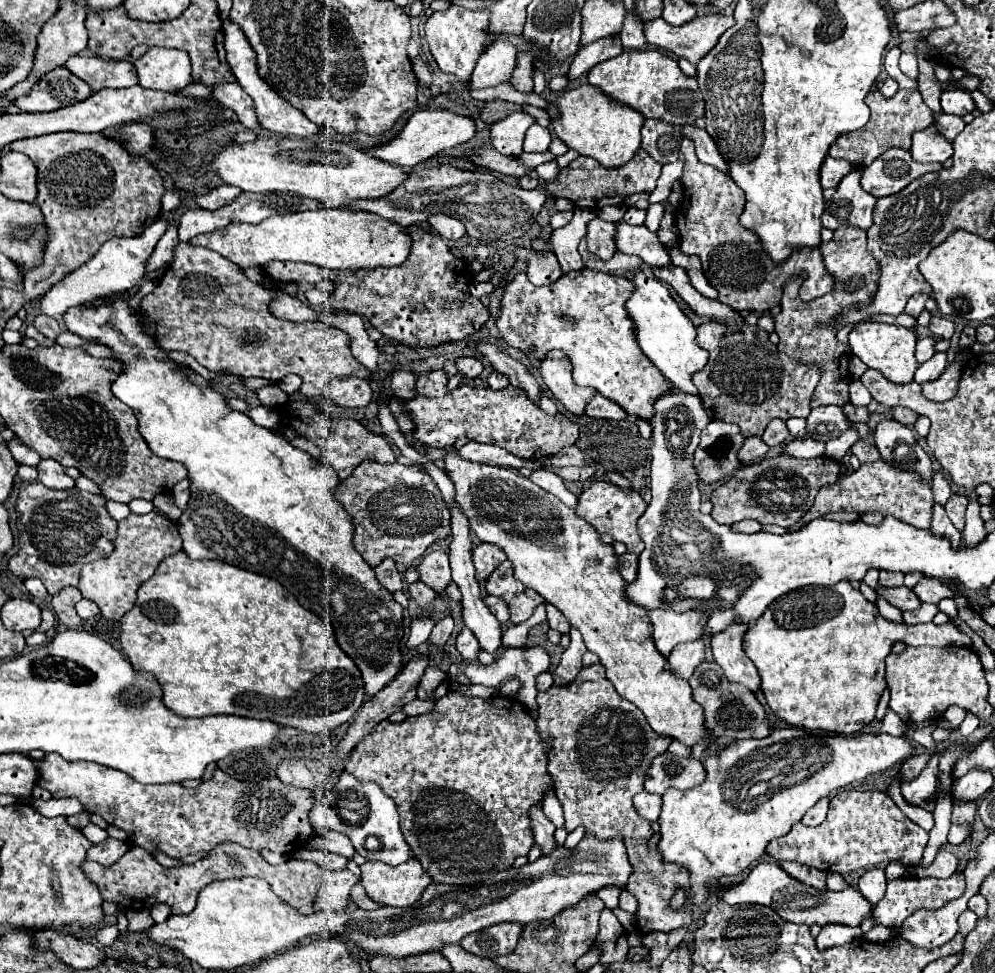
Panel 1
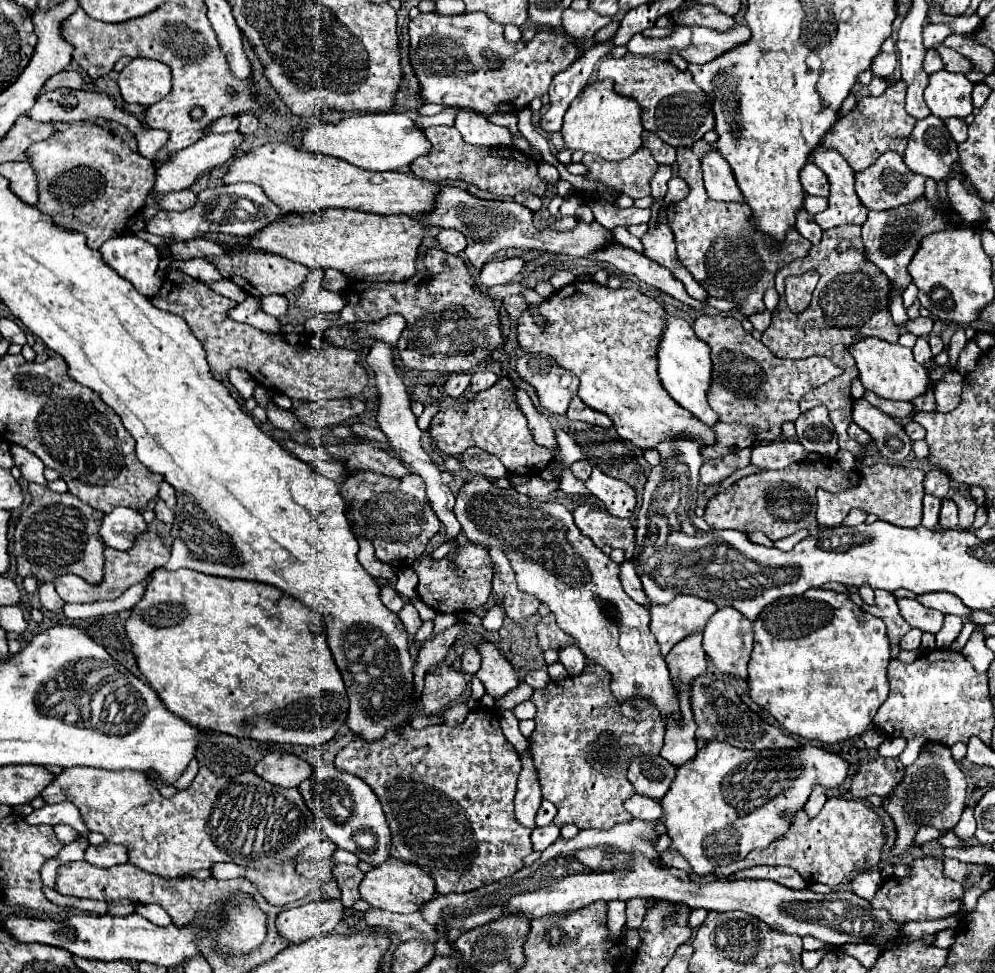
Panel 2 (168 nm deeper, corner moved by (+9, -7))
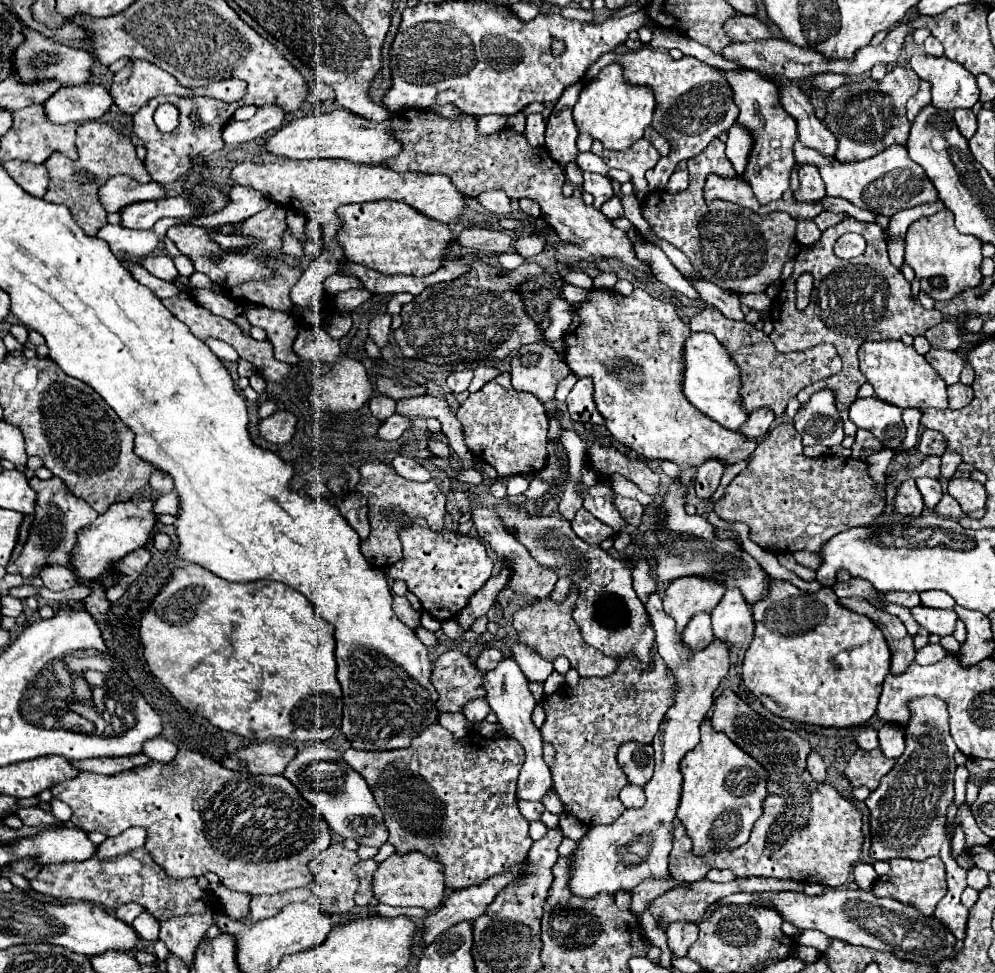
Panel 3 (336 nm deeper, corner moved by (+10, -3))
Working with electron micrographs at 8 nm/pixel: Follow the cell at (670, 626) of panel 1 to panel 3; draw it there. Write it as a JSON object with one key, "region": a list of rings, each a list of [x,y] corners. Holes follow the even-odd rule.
{"region":[[[686,576],[668,584],[662,604],[664,612],[674,618],[676,632],[682,632],[698,612],[712,612],[724,596],[724,586],[712,580]]]}

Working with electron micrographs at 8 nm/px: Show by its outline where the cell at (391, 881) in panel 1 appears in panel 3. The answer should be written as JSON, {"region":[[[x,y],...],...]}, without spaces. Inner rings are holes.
{"region":[[[410,852],[404,856],[392,854],[382,864],[372,878],[374,898],[390,906],[420,906],[424,910],[436,910],[444,898],[444,874],[438,862],[428,860],[420,852]]]}

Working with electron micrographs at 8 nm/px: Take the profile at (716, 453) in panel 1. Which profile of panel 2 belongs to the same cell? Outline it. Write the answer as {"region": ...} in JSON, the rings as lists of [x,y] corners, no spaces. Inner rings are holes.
{"region":[[[719,422],[713,426],[717,434],[717,444],[715,446],[703,446],[701,454],[705,460],[709,458],[721,458],[727,456],[727,452],[735,452],[741,448],[751,448],[757,442],[757,432],[745,424],[723,424]]]}

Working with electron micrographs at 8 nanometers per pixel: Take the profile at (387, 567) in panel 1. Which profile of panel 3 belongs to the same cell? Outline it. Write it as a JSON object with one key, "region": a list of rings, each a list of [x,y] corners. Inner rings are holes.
{"region":[[[394,596],[392,608],[394,608],[394,614],[396,614],[406,626],[410,626],[410,628],[420,626],[420,612],[416,612],[404,596]]]}

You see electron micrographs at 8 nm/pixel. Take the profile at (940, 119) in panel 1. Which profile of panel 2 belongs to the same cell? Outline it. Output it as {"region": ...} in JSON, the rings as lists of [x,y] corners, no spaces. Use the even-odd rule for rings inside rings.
{"region":[[[947,118],[945,124],[947,124],[949,134],[953,136],[953,140],[957,140],[957,142],[967,140],[967,122],[963,118]]]}

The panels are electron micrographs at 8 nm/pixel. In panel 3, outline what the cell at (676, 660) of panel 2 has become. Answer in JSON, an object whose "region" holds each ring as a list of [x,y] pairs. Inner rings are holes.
{"region":[[[702,612],[696,614],[688,626],[682,632],[682,642],[692,648],[692,650],[702,650],[712,642],[712,622],[710,622],[710,614]]]}

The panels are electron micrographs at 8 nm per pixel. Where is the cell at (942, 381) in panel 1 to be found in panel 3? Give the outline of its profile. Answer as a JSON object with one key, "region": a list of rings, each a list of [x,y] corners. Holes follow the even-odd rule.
{"region":[[[956,382],[956,384],[948,386],[948,402],[950,402],[952,410],[964,408],[970,400],[972,400],[972,388],[970,386],[966,386],[962,382]]]}

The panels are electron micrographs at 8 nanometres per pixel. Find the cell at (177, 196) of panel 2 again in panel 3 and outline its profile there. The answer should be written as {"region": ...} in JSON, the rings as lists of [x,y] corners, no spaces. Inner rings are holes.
{"region":[[[114,176],[112,180],[108,180],[108,184],[104,184],[104,188],[100,188],[100,200],[108,212],[120,212],[122,208],[136,202],[164,198],[168,198],[168,192],[162,184],[158,182],[140,184],[130,176]]]}

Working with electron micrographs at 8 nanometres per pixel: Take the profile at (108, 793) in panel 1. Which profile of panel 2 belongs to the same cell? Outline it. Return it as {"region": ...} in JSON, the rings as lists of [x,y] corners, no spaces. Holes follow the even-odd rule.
{"region":[[[75,766],[55,776],[55,780],[41,792],[41,798],[47,804],[73,802],[89,832],[99,832],[109,842],[127,846],[129,862],[145,872],[163,878],[187,878],[191,872],[211,868],[217,862],[233,862],[245,868],[243,878],[253,882],[269,904],[287,906],[309,892],[309,880],[295,872],[295,858],[307,846],[321,840],[319,824],[297,788],[277,788],[255,772],[247,772],[247,778],[235,782],[201,766],[189,788],[177,790],[175,796],[165,798],[157,788],[153,788],[153,784],[149,784],[149,778],[143,772],[109,772]]]}

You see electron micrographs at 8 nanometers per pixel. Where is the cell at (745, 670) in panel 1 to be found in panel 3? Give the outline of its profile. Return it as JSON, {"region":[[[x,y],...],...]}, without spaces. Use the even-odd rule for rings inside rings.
{"region":[[[736,588],[726,590],[720,604],[712,610],[710,616],[716,640],[728,646],[748,646],[752,642],[754,638],[752,610]]]}

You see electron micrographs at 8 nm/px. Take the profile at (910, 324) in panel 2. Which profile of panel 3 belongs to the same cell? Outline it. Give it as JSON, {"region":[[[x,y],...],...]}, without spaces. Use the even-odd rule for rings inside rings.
{"region":[[[846,218],[840,224],[824,230],[822,238],[816,244],[802,246],[798,250],[794,258],[792,278],[788,278],[782,284],[782,290],[772,304],[770,318],[774,324],[770,340],[778,352],[808,350],[814,346],[814,342],[816,344],[828,342],[838,350],[844,362],[842,372],[807,386],[797,394],[796,398],[800,404],[806,404],[806,400],[816,390],[830,387],[834,390],[836,408],[844,422],[844,434],[854,436],[858,428],[848,420],[848,408],[856,400],[858,388],[866,382],[858,368],[858,358],[856,358],[860,344],[868,340],[900,340],[902,334],[922,336],[930,328],[930,320],[932,320],[932,326],[942,322],[942,312],[924,310],[920,302],[912,300],[910,284],[904,280],[902,272],[896,270],[888,260],[886,236],[884,232],[880,232],[878,224],[860,222],[856,218]],[[846,232],[858,232],[866,240],[866,252],[862,256],[852,258],[852,260],[840,260],[834,256],[832,252],[834,242]],[[802,272],[814,274],[814,290],[812,290],[808,308],[798,312],[794,308],[794,302],[796,302],[794,282],[796,282],[796,276],[800,276]]]}

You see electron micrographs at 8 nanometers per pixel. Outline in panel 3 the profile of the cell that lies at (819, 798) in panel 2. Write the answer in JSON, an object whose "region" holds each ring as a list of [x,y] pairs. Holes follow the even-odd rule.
{"region":[[[812,752],[812,754],[808,756],[808,772],[812,774],[812,778],[814,778],[816,782],[824,782],[826,766],[824,766],[822,758],[820,758],[816,752]]]}

